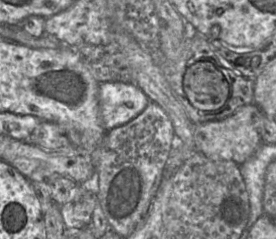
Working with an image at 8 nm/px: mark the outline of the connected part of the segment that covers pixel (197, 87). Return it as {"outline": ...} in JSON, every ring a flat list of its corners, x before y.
{"outline":[[200,61,185,73,185,91,191,104,201,111,219,113,230,97,230,85,213,64]]}

